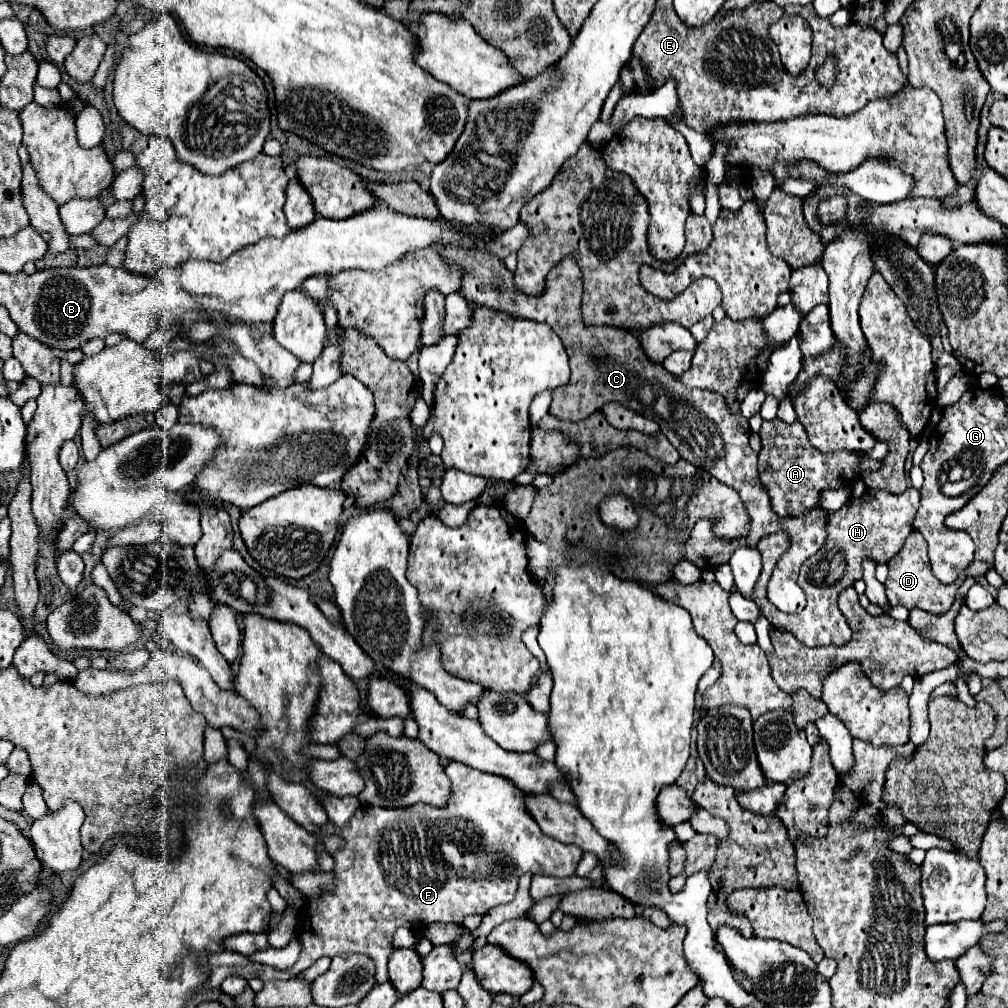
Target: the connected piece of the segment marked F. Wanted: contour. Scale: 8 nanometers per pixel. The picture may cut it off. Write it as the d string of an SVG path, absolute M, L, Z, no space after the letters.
M448 762L448 764L444 766L444 772L446 772L446 776L448 776L450 782L452 782L452 792L450 792L448 804L444 804L444 806L440 806L440 808L430 806L430 804L424 804L424 802L418 802L418 804L414 804L414 806L410 806L410 808L374 808L374 806L362 808L362 806L360 806L360 808L358 808L360 812L356 812L356 814L350 818L348 824L338 826L338 824L334 824L332 820L328 820L328 822L324 822L324 824L320 826L320 832L322 832L324 836L336 834L336 836L344 838L346 844L344 844L344 848L340 848L338 852L332 854L332 858L334 858L334 870L332 870L332 872L334 872L334 888L322 892L322 894L320 894L318 898L314 898L314 900L308 900L308 902L302 906L302 910L300 910L300 914L302 914L302 926L304 926L304 930L300 932L299 935L302 950L300 950L300 958L298 958L298 962L296 962L294 966L290 966L288 970L278 970L278 968L272 968L272 966L266 966L266 964L250 962L250 960L248 960L246 956L242 956L242 954L226 952L226 950L224 950L224 952L216 952L216 956L212 956L212 960L208 960L208 962L210 962L208 966L212 968L212 972L210 972L208 984L204 984L204 988L218 988L218 986L222 984L222 980L224 980L226 976L232 976L232 974L234 974L234 976L242 976L242 978L246 978L246 980L260 978L262 982L268 982L268 980L290 980L290 978L294 978L298 972L302 972L302 970L306 970L308 966L312 966L318 958L322 958L322 956L334 958L334 956L344 954L344 952L358 952L358 954L364 954L364 956L372 958L374 964L376 964L376 984L382 984L382 982L388 980L388 976L386 976L386 962L388 962L388 956L390 956L390 952L392 952L392 936L394 936L396 928L404 926L404 928L416 930L416 928L420 928L422 924L426 926L426 924L432 924L432 922L454 922L454 924L460 924L462 918L468 916L468 914L480 914L480 916L484 916L484 914L488 914L494 906L498 906L498 904L508 904L508 902L514 900L514 894L516 894L516 888L518 888L518 878L520 878L520 874L524 874L524 872L530 872L530 874L550 874L550 876L556 876L556 878L564 878L564 876L574 876L574 874L576 874L576 866L578 866L578 862L580 862L580 858L582 858L582 850L580 850L578 846L562 844L562 842L558 842L556 838L546 836L546 834L538 828L538 824L532 820L532 816L524 810L524 802L522 802L520 790L518 790L516 786L512 786L510 780L500 778L500 776L494 776L494 774L486 774L486 772L480 772L480 770L474 770L474 768L464 766L464 764L460 764L460 762Z

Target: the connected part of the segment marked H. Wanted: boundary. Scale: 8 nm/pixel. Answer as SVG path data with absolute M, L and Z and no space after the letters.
M866 488L860 500L846 500L846 504L835 512L829 512L827 518L827 539L824 548L820 548L804 566L800 586L808 596L808 604L800 614L784 614L766 598L766 584L776 566L776 560L786 552L788 540L782 532L764 536L758 542L758 550L762 554L762 574L756 584L754 600L762 606L764 616L774 628L784 628L792 632L806 646L830 646L830 644L846 644L852 636L852 630L844 616L838 610L838 594L852 586L858 578L862 578L862 562L864 558L876 560L876 564L886 564L900 548L904 540L912 532L912 520L916 516L920 504L920 492L916 488L908 488L902 494L892 494L886 490L870 490Z

